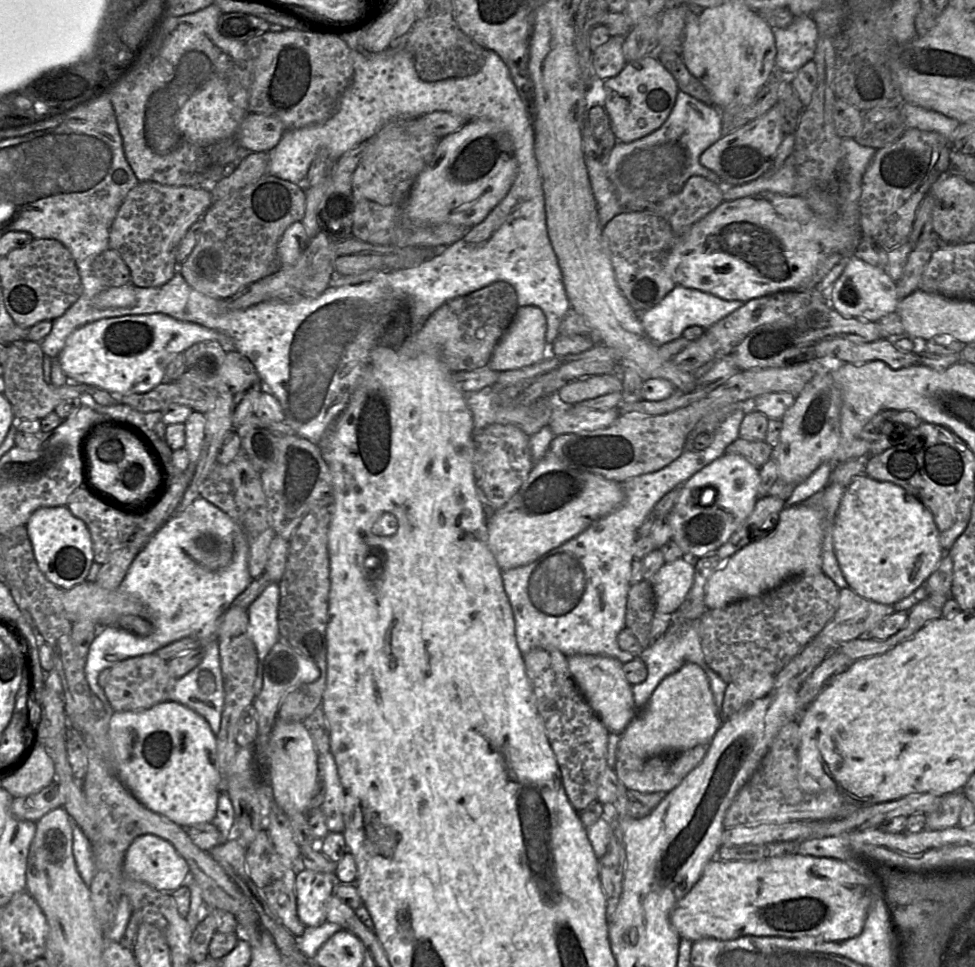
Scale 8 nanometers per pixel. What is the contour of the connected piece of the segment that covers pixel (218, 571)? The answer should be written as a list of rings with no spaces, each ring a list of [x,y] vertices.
[[[201,496],[197,497],[193,500],[189,505],[184,507],[183,509],[179,509],[178,511],[165,523],[161,526],[157,532],[149,539],[149,541],[143,546],[143,548],[138,552],[138,554],[133,559],[130,567],[127,570],[127,573],[122,580],[121,584],[119,585],[119,590],[136,600],[136,604],[142,606],[142,610],[139,614],[132,614],[132,615],[139,615],[146,620],[148,620],[152,624],[152,631],[146,635],[139,635],[130,630],[121,628],[117,625],[107,625],[100,628],[98,633],[96,634],[95,638],[93,639],[88,655],[86,658],[85,666],[84,666],[84,673],[87,679],[87,683],[91,690],[91,693],[99,698],[106,707],[110,707],[110,704],[104,694],[103,688],[98,685],[98,676],[100,672],[104,669],[110,669],[116,663],[125,660],[127,658],[141,656],[144,654],[155,653],[156,650],[159,648],[182,638],[194,636],[199,633],[204,627],[207,625],[219,625],[221,618],[223,617],[224,613],[234,604],[235,600],[247,589],[252,581],[252,577],[249,572],[248,568],[248,559],[249,559],[249,544],[248,538],[244,531],[244,529],[229,515],[227,515],[224,511],[220,508],[202,498]]]

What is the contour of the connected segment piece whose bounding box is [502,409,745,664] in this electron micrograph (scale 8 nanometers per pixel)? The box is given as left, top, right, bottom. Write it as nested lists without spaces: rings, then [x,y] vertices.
[[[742,409],[731,413],[714,432],[714,440],[709,447],[703,450],[683,451],[666,467],[622,482],[624,499],[620,506],[579,535],[532,563],[502,571],[504,590],[514,615],[516,640],[523,655],[534,648],[552,647],[567,657],[576,654],[601,655],[616,658],[623,664],[635,659],[632,653],[619,647],[617,637],[626,627],[626,605],[631,586],[631,565],[634,559],[637,531],[646,516],[653,511],[665,494],[681,487],[696,472],[725,454],[726,448],[740,437],[744,415],[745,412]]]

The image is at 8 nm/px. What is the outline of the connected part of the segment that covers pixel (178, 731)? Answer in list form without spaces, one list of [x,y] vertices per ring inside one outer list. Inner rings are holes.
[[[164,701],[145,710],[113,712],[108,734],[118,777],[142,805],[184,828],[212,822],[220,770],[216,735],[205,718],[178,702]]]

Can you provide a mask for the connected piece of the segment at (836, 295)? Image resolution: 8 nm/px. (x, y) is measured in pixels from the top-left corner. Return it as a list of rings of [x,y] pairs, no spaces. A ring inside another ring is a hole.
[[[856,256],[848,260],[844,272],[831,287],[828,298],[830,305],[843,316],[869,322],[878,322],[887,314],[896,312],[900,302],[897,283],[886,269],[867,264]]]

